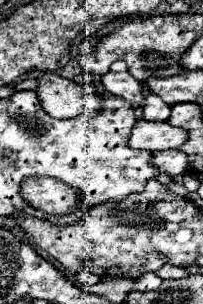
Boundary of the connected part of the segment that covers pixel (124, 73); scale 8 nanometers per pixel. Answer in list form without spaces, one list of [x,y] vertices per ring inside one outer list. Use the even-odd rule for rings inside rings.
[[[123,60],[115,62],[111,66],[111,70],[101,76],[101,82],[103,82],[107,92],[111,92],[111,94],[115,94],[119,98],[125,98],[129,102],[139,102],[143,98],[143,84],[137,82],[129,74],[127,64]]]

